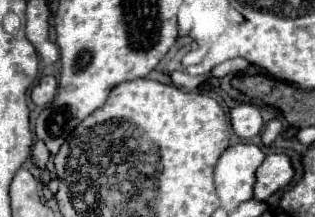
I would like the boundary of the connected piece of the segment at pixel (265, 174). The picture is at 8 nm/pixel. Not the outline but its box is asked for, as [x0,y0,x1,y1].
[254,155,294,201]

